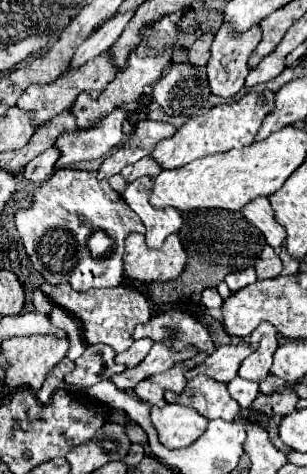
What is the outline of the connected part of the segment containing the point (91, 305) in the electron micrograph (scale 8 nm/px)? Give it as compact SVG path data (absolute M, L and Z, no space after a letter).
M43 282L41 290L47 294L47 298L69 310L73 316L77 316L83 322L83 336L89 344L109 344L115 352L123 352L133 344L133 330L137 324L145 324L151 318L151 304L135 288L127 286L115 286L115 288L97 288L87 292L77 292L69 284L49 284Z

